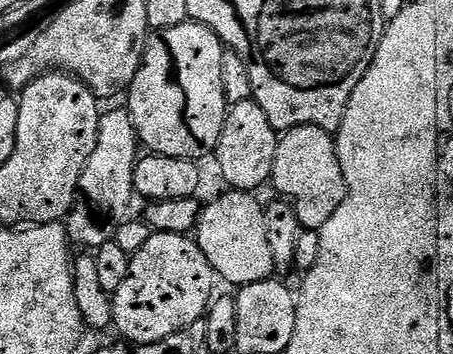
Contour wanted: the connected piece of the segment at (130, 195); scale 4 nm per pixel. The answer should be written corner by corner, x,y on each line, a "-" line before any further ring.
126,109
111,110
99,119
97,144
81,172
78,201
65,219
67,236
79,248
98,248
114,239
117,228
132,217
131,201
136,201
135,164
141,143

